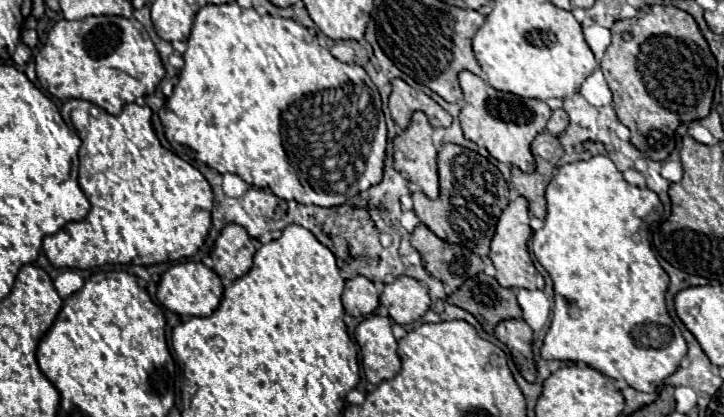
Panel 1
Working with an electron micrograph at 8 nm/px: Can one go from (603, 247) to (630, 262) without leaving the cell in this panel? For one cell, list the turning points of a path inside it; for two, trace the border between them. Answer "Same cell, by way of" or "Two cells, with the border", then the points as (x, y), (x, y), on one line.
Same cell, by way of (624, 255)

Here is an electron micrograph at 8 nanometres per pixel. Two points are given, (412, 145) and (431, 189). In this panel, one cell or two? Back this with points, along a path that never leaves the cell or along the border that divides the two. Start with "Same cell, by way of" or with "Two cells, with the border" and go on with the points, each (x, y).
Same cell, by way of (433, 182)

